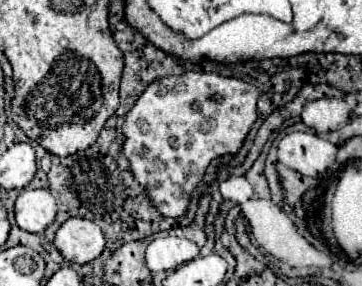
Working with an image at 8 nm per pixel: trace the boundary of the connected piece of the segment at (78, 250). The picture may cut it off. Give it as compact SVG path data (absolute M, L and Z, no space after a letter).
M71 217L55 233L53 247L71 263L85 265L101 255L105 249L105 237L97 223L89 219Z

